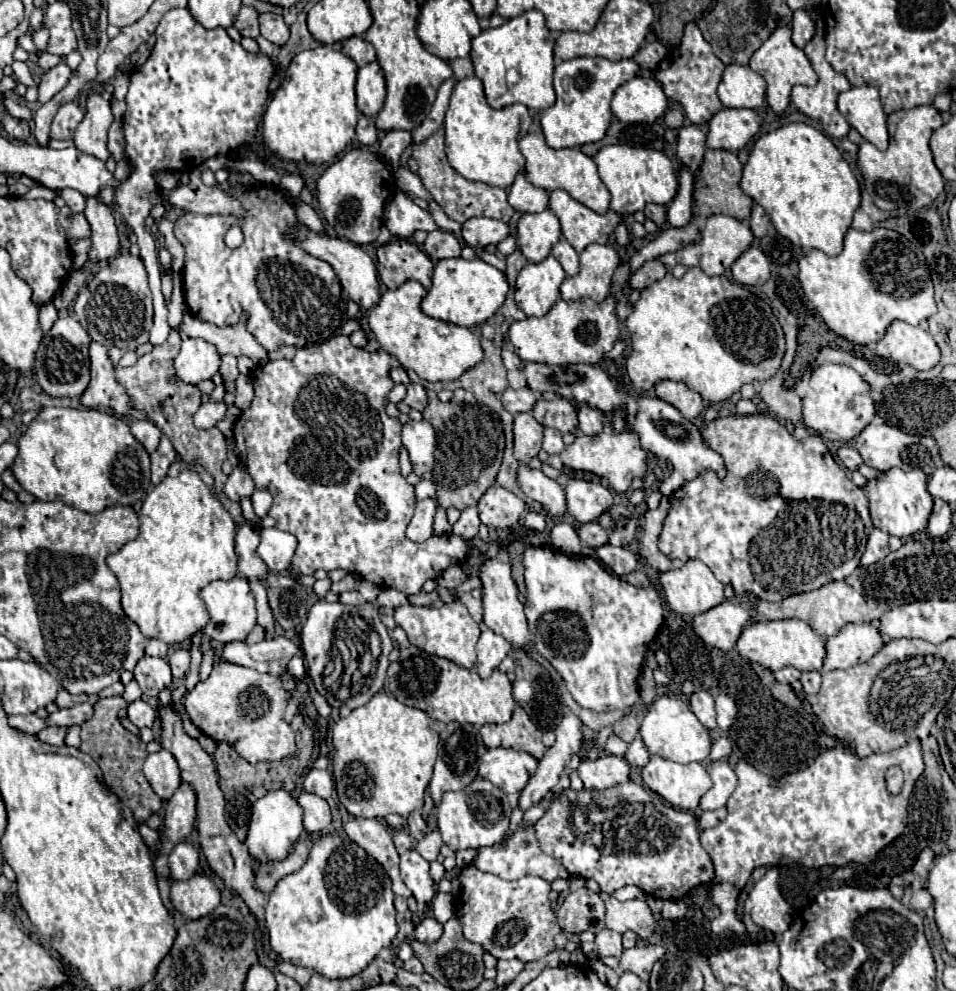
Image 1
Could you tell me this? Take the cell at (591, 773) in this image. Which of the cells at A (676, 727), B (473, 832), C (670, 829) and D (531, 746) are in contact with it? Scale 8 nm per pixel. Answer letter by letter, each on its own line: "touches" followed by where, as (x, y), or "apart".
A: apart
B: apart
C: touches (607, 788)
D: apart

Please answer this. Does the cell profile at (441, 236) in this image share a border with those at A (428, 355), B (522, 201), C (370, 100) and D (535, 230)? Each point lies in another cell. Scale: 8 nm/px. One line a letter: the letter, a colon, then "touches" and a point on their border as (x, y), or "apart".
A: apart
B: apart
C: apart
D: apart

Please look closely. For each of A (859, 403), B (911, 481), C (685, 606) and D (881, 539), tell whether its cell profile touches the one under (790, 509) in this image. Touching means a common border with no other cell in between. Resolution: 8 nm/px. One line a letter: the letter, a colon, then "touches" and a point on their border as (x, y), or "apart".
A: touches (812, 431)
B: touches (865, 493)
C: touches (709, 568)
D: touches (862, 553)

